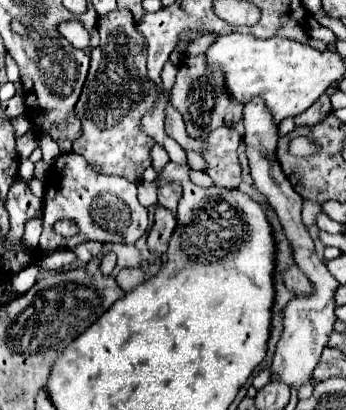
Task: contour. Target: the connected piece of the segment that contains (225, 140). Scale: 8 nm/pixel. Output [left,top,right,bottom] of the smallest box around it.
[202,128,242,188]

